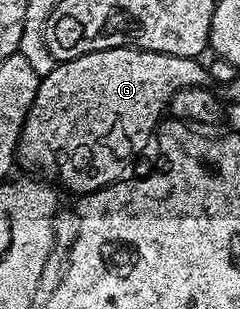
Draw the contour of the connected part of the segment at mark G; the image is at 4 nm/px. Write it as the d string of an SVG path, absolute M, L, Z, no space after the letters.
M130 47L97 51L56 64L49 75L41 78L37 95L27 112L19 136L18 160L36 169L31 170L36 174L72 189L75 195L95 193L107 185L114 185L126 174L123 172L127 164L146 147L159 116L168 108L172 93L189 87L187 81L203 81L206 67L202 60L193 57L178 57Z

